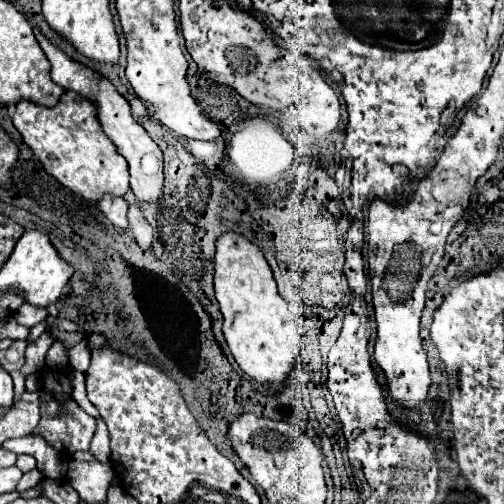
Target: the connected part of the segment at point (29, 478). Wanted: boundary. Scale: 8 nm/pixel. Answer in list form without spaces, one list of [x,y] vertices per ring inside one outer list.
[[[30,470],[30,472],[26,472],[26,474],[20,478],[16,490],[18,490],[18,492],[24,492],[24,490],[28,490],[28,488],[34,488],[42,478],[44,478],[44,476],[40,474],[40,470]]]

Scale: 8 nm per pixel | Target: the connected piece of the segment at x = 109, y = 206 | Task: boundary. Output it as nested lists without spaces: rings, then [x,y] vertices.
[[[104,198],[98,202],[98,208],[100,212],[118,228],[118,230],[126,230],[128,228],[128,220],[126,220],[126,210],[128,210],[128,204],[124,198]]]

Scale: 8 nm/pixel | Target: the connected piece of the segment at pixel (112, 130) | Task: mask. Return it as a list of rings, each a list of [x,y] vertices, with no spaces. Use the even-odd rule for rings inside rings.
[[[34,28],[34,34],[46,54],[46,58],[50,60],[50,74],[52,80],[62,86],[64,90],[72,90],[78,92],[80,96],[88,98],[96,108],[98,108],[98,118],[100,118],[100,126],[104,130],[104,134],[112,140],[112,144],[116,146],[116,150],[126,158],[128,168],[130,168],[130,188],[136,194],[136,198],[140,202],[162,202],[164,196],[164,174],[162,174],[162,150],[158,148],[158,144],[148,136],[148,132],[130,116],[130,104],[126,98],[122,98],[116,88],[110,84],[110,80],[98,76],[96,72],[84,68],[82,64],[76,64],[74,60],[70,60],[66,54],[62,54],[56,46],[52,46],[38,28]]]

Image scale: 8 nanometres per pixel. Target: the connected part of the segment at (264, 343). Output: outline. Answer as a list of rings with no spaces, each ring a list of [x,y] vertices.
[[[222,234],[216,240],[214,292],[224,316],[224,338],[238,366],[258,384],[284,384],[298,364],[302,332],[294,324],[286,300],[278,294],[260,248],[240,234]]]

